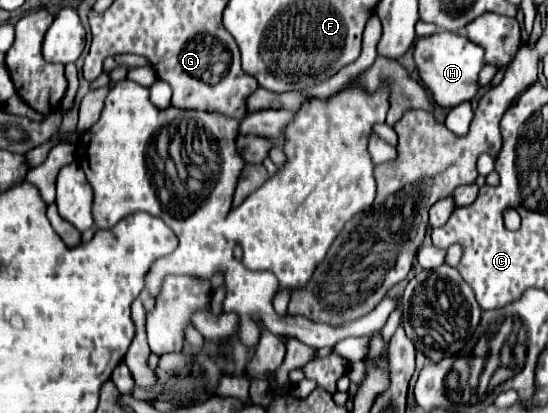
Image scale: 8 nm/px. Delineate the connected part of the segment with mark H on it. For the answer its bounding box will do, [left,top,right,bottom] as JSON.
[413,30,483,108]

